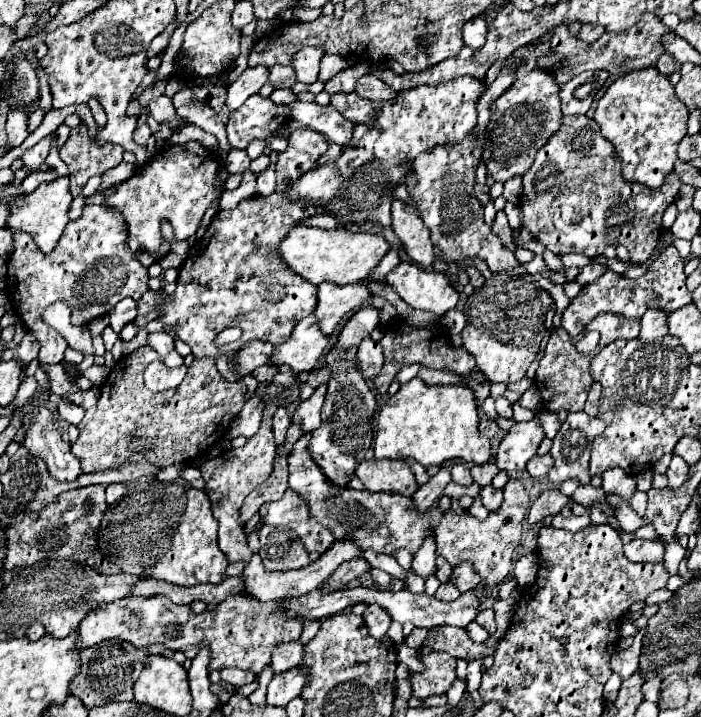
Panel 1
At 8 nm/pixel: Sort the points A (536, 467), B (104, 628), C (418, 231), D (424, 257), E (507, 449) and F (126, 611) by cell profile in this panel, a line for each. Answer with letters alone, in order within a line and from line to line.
A
B F
C D
E

